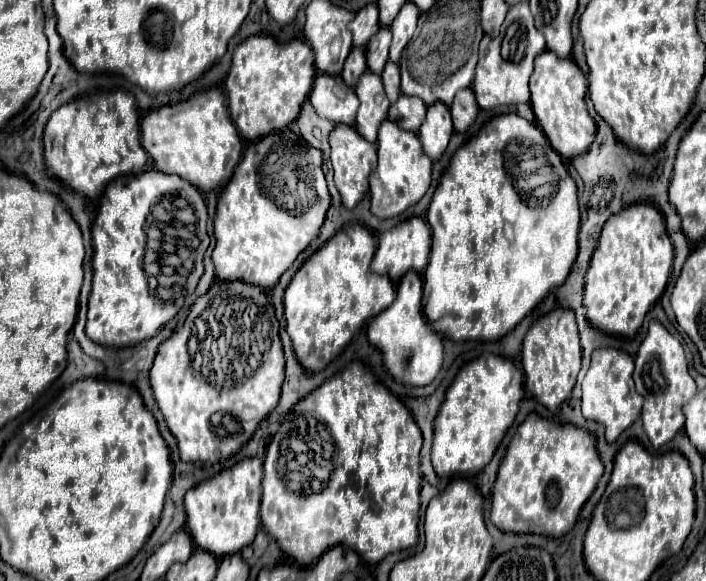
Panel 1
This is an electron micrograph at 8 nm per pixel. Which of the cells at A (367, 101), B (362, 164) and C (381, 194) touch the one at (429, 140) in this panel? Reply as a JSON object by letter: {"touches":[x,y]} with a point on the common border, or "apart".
{"A":"apart","B":"apart","C":{"touches":[423,149]}}

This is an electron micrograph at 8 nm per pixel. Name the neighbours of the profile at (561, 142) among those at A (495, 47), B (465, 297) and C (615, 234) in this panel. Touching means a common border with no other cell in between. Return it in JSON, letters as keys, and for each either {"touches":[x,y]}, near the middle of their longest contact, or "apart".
{"A":{"touches":[531,75]},"B":{"touches":[549,142]},"C":"apart"}

